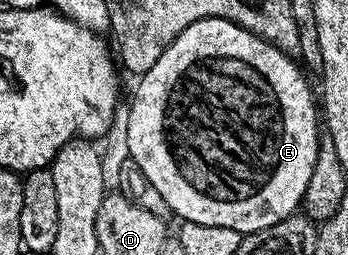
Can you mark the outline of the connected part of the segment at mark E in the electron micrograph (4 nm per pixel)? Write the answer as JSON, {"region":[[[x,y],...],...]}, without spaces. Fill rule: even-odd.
{"region":[[[207,18],[187,26],[171,46],[147,70],[147,74],[136,81],[137,93],[133,96],[133,105],[129,108],[129,121],[125,124],[125,144],[129,147],[128,159],[134,160],[147,174],[147,182],[163,194],[170,213],[174,217],[181,216],[182,221],[203,222],[203,226],[227,226],[227,230],[235,230],[242,234],[258,232],[267,226],[275,226],[283,218],[294,215],[302,207],[307,190],[307,182],[311,182],[311,170],[315,170],[315,158],[319,143],[319,100],[313,97],[309,89],[309,80],[304,76],[302,65],[292,56],[280,52],[271,46],[262,36],[248,32],[229,20]]]}

